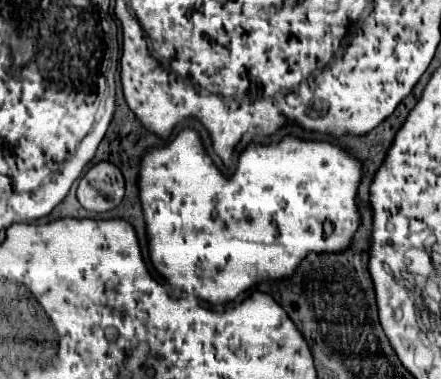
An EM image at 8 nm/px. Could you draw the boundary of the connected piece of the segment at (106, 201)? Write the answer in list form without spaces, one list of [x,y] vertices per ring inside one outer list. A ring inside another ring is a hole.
[[[107,160],[91,166],[79,180],[77,198],[83,208],[93,212],[107,212],[119,206],[125,192],[125,180],[121,170]]]

